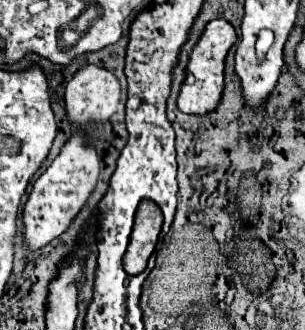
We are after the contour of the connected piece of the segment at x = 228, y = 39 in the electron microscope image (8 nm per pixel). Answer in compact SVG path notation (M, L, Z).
M214 19L206 25L200 41L196 43L190 63L188 63L188 77L182 85L180 97L178 97L178 109L188 115L208 115L218 109L222 91L224 91L224 61L230 51L230 47L236 43L238 35L234 27L224 19Z

